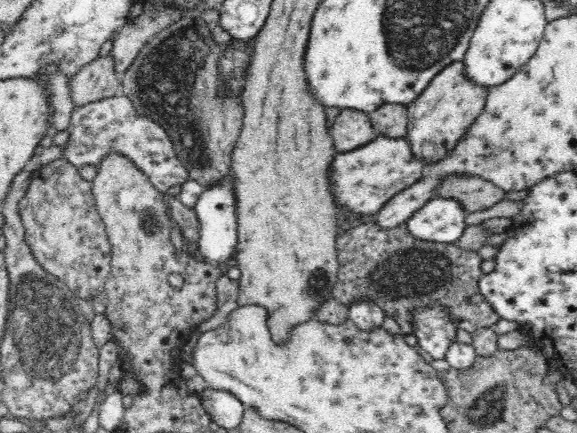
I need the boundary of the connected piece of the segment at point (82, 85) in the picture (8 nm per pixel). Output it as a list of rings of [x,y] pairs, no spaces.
[[[110,55],[98,57],[68,78],[71,104],[85,106],[108,96],[119,94],[121,76],[112,69]]]

